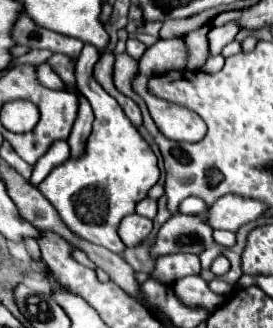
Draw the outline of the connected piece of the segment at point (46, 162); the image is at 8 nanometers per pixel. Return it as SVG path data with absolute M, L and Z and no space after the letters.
M60 140L60 142L54 142L52 146L50 146L50 150L38 160L38 164L34 166L34 172L32 172L32 176L30 176L30 184L32 186L38 186L48 174L50 174L50 170L54 168L54 166L58 166L58 164L62 164L62 162L66 162L70 158L70 146L68 146L68 142L66 140Z

